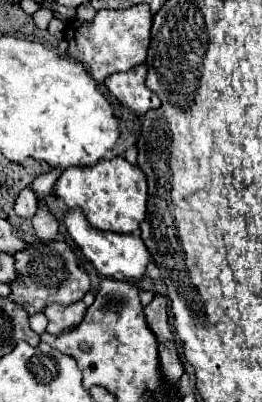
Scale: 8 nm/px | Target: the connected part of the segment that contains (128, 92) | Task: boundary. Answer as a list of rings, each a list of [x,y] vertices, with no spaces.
[[[136,65],[126,73],[114,73],[106,77],[108,91],[126,107],[134,111],[134,115],[144,117],[150,109],[160,107],[160,99],[146,87],[146,65]]]

